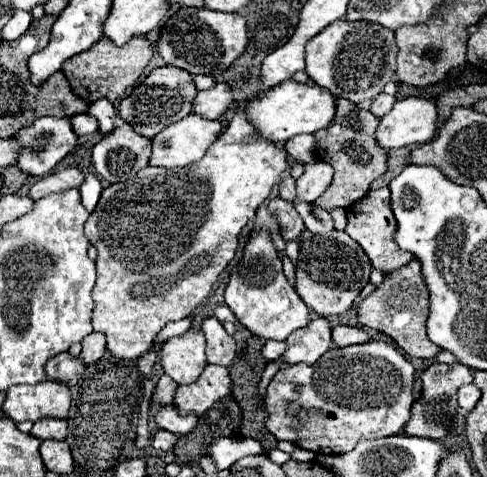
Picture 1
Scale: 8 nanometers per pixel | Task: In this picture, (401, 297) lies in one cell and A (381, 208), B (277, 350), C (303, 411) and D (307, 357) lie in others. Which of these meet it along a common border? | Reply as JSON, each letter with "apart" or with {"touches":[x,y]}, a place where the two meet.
{"A":{"touches":[400,267]},"B":"apart","C":{"touches":[399,350]},"D":"apart"}

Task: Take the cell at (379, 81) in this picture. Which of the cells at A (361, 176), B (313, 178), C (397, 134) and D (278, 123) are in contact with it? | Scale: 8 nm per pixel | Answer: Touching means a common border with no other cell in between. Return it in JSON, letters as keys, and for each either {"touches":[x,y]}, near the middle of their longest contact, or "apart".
{"A":{"touches":[347,99]},"B":"apart","C":"apart","D":{"touches":[324,88]}}

